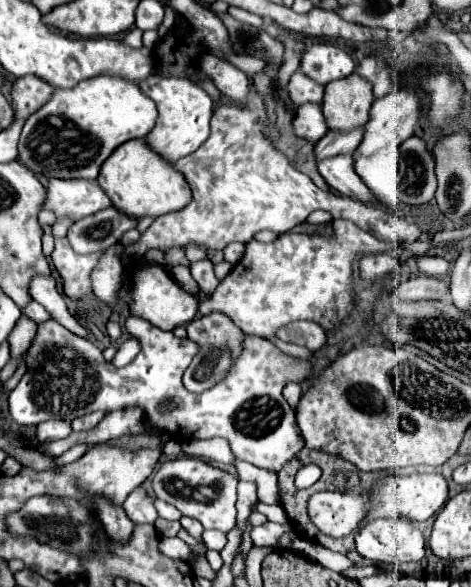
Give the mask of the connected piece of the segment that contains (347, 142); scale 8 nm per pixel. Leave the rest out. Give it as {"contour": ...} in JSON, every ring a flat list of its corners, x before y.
{"contour":[[354,129,348,133,336,133,336,131,328,131,328,135,324,135,316,145,314,145,314,155,316,161,322,161,326,157,334,157,334,155,348,155,354,153,356,147,362,141,362,133,364,129]]}

